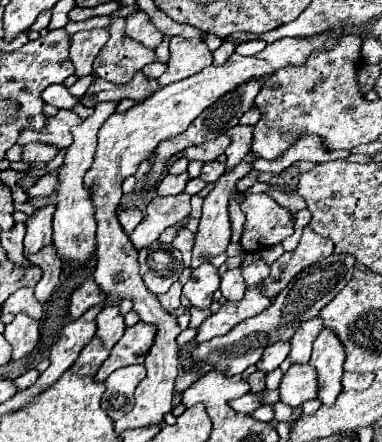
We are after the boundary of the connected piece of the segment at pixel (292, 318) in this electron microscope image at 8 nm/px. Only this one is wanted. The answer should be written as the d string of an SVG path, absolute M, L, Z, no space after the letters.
M331 254L329 258L305 268L287 284L287 288L271 302L267 310L263 310L253 318L243 320L233 328L233 332L195 346L191 350L191 356L195 360L213 364L215 370L227 374L241 374L245 368L253 366L261 358L263 350L269 344L275 344L279 340L289 340L301 322L319 316L321 308L325 308L335 298L335 294L345 288L345 284L353 274L353 266L355 266L355 258L351 254Z

